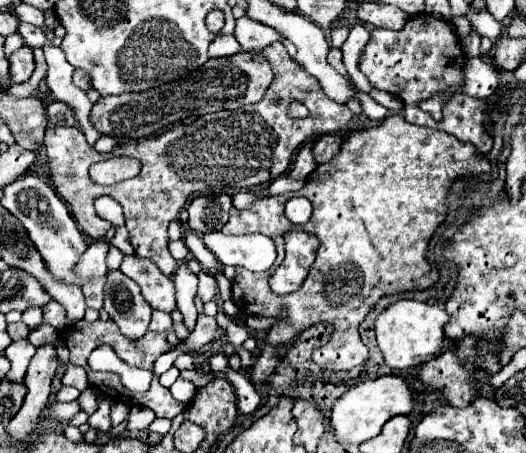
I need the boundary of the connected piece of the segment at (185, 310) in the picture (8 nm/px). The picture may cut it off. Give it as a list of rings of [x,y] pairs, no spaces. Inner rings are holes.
[[[182,261],[178,269],[172,275],[174,285],[176,285],[176,305],[184,315],[184,325],[192,331],[196,323],[196,307],[194,307],[194,297],[196,297],[196,287],[198,287],[198,277],[190,271],[188,263]]]

